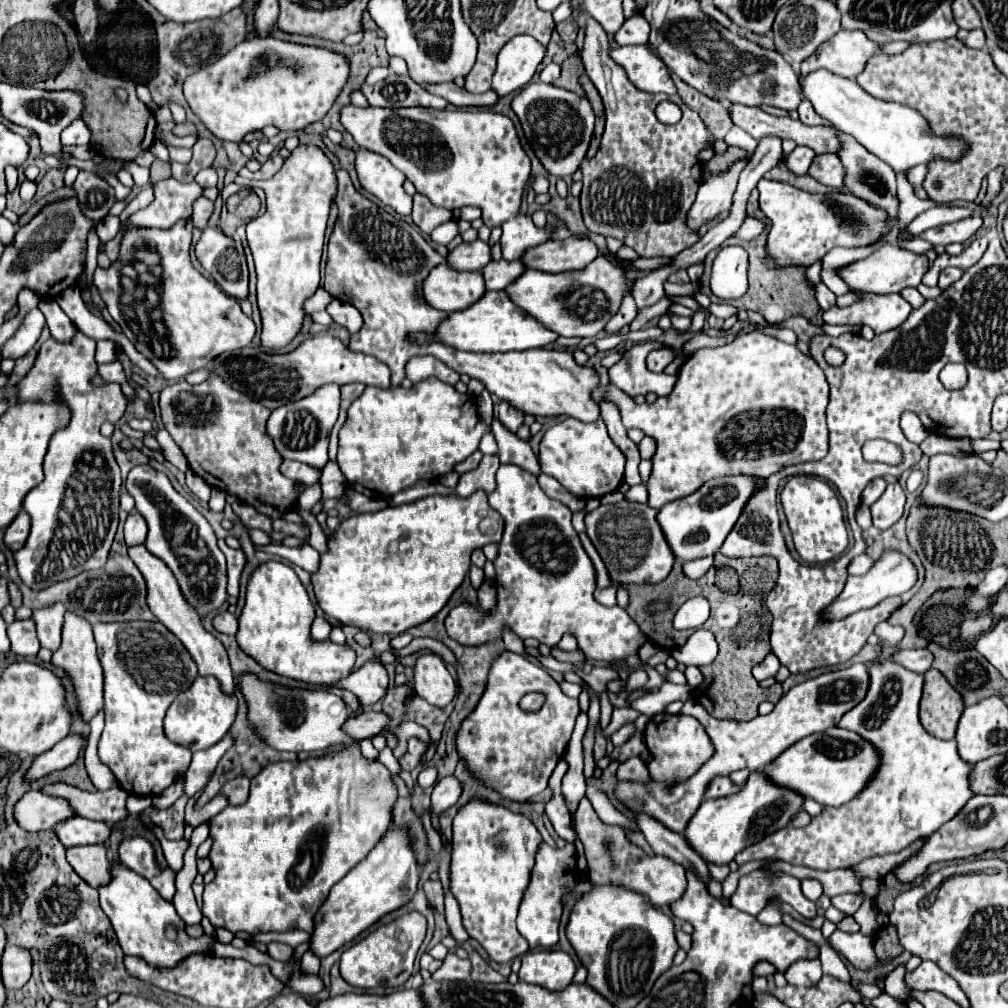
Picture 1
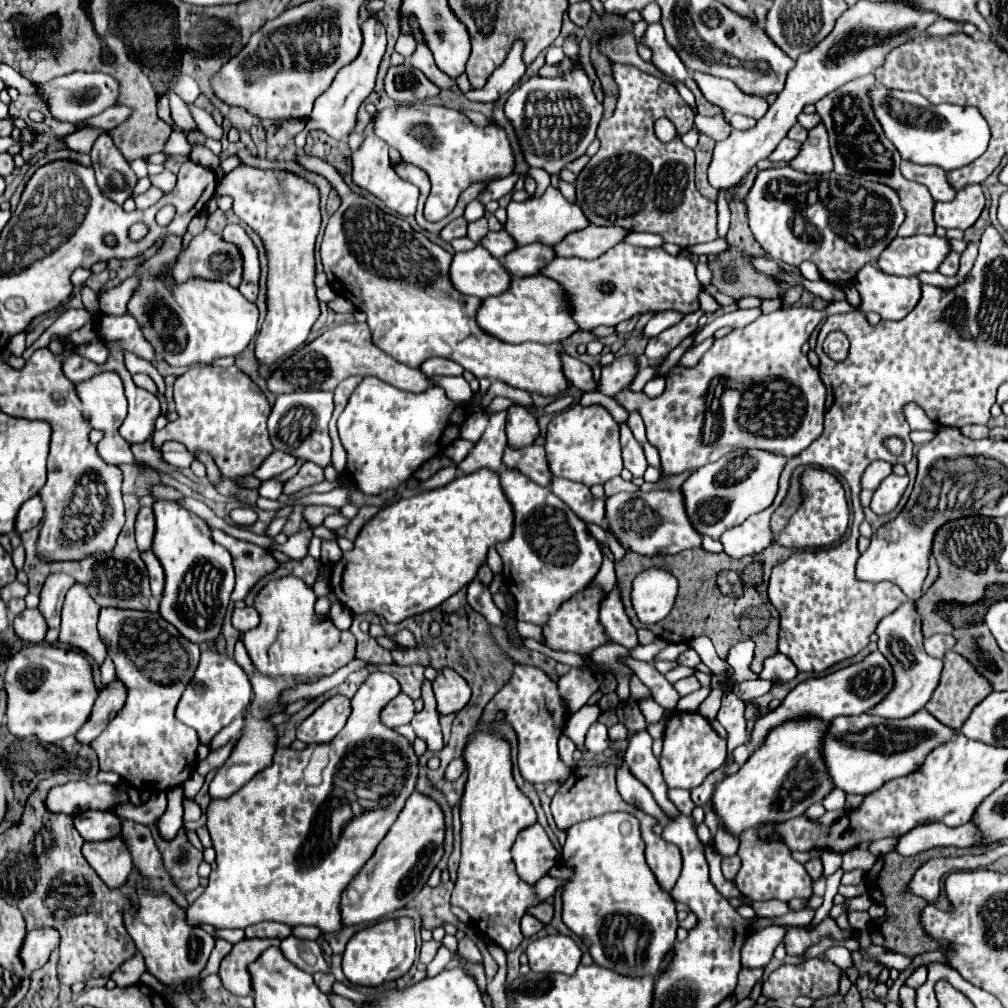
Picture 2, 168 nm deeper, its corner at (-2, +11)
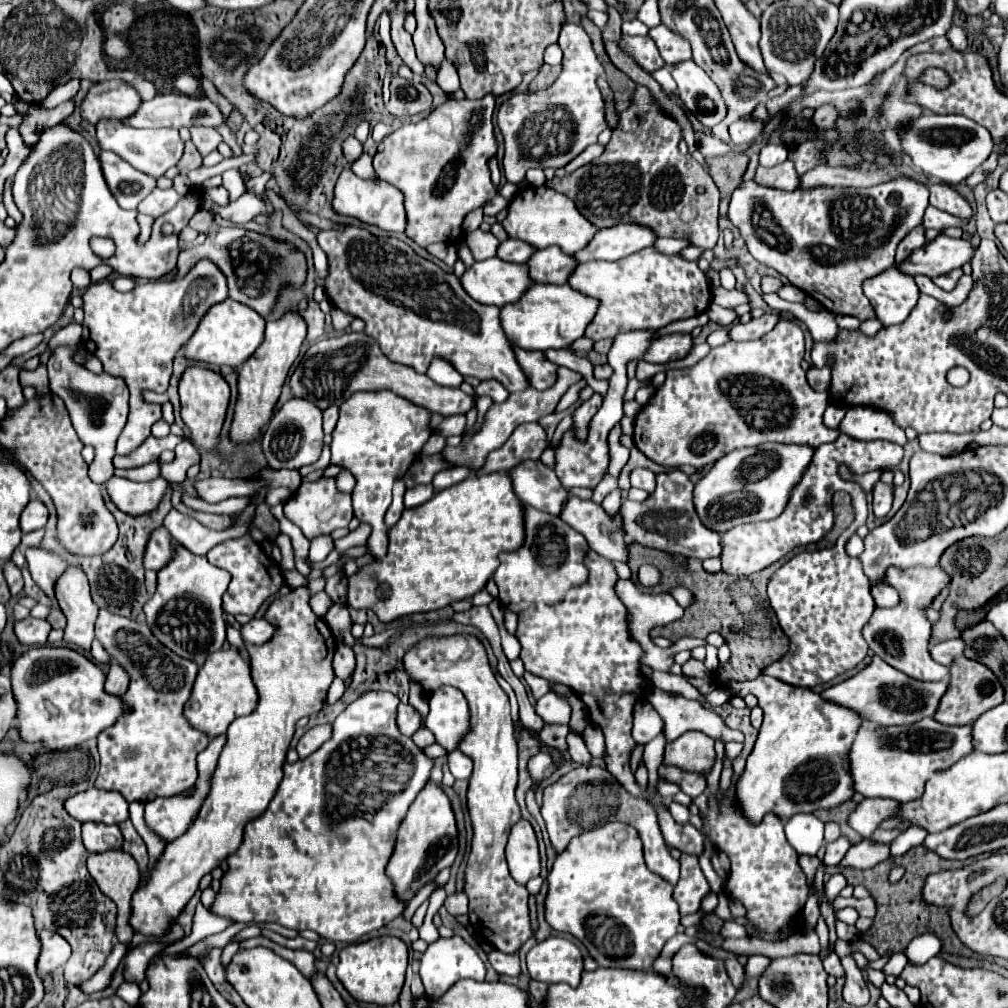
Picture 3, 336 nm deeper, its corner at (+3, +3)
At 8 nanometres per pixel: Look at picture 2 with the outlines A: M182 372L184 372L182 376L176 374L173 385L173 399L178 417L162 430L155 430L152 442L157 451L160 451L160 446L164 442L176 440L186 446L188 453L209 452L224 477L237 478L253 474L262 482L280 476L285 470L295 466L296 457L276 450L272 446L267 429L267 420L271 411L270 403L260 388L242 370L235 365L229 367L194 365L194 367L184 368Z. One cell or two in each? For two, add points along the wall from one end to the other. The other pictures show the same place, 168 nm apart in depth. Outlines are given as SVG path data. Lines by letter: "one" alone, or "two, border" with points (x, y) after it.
A: two, border (274, 449), (263, 461), (253, 473)

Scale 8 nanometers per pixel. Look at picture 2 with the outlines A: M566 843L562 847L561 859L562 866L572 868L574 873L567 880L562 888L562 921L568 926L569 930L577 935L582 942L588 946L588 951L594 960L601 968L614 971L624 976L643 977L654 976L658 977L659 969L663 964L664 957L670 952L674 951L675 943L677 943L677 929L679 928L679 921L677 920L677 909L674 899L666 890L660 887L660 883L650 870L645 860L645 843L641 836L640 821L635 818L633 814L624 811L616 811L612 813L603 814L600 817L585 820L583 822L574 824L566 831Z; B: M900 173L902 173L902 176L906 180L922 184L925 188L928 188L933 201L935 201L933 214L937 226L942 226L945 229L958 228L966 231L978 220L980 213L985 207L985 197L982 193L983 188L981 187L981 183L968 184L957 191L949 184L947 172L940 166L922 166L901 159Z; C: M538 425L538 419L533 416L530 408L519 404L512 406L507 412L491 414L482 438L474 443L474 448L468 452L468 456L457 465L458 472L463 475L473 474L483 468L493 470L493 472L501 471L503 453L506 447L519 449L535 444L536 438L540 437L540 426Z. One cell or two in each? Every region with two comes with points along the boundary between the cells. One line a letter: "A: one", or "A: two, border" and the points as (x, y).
A: one
B: two, border (957, 191), (952, 199), (935, 202)
C: two, border (506, 412), (504, 431), (507, 446)

